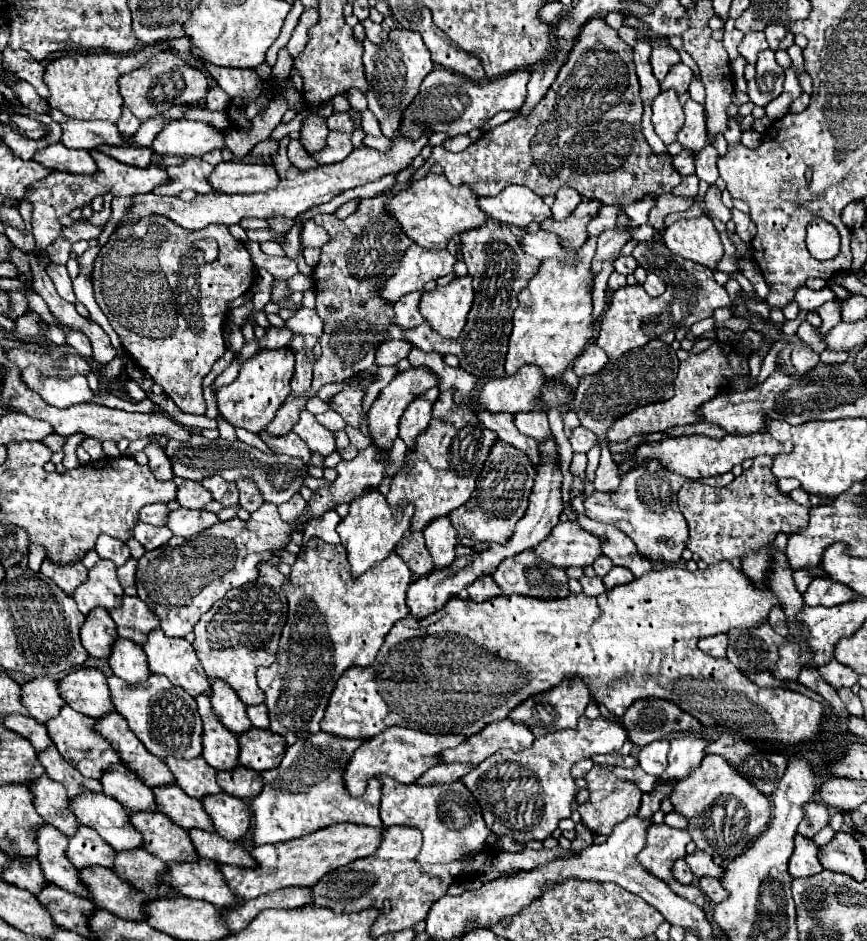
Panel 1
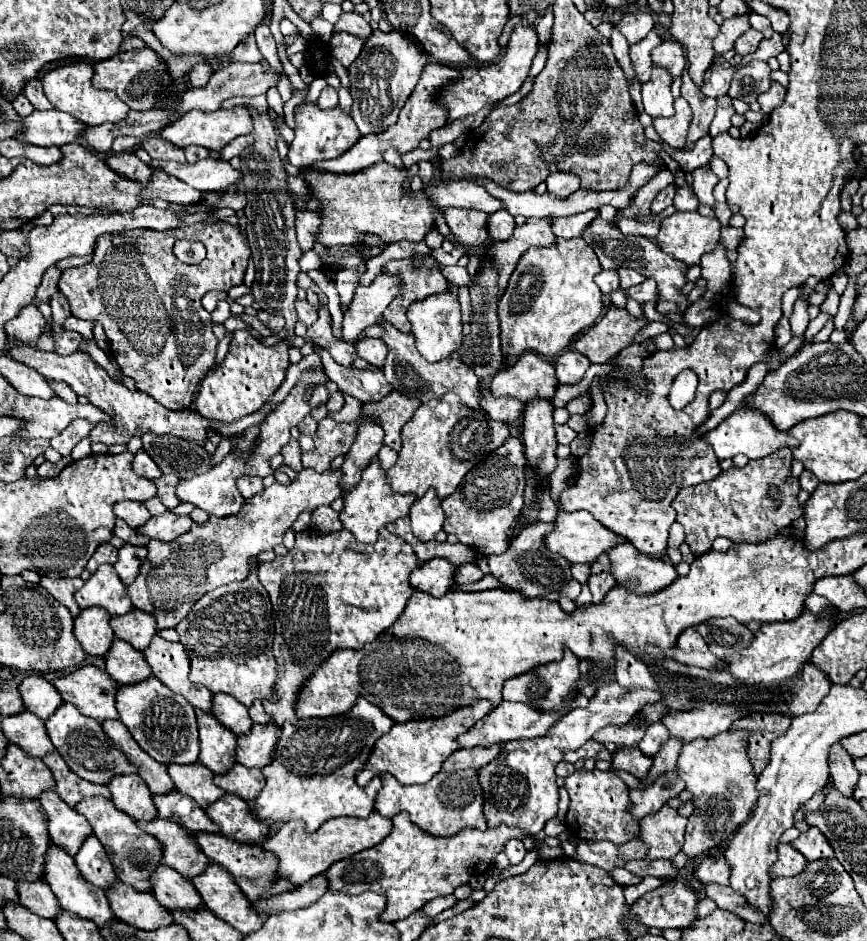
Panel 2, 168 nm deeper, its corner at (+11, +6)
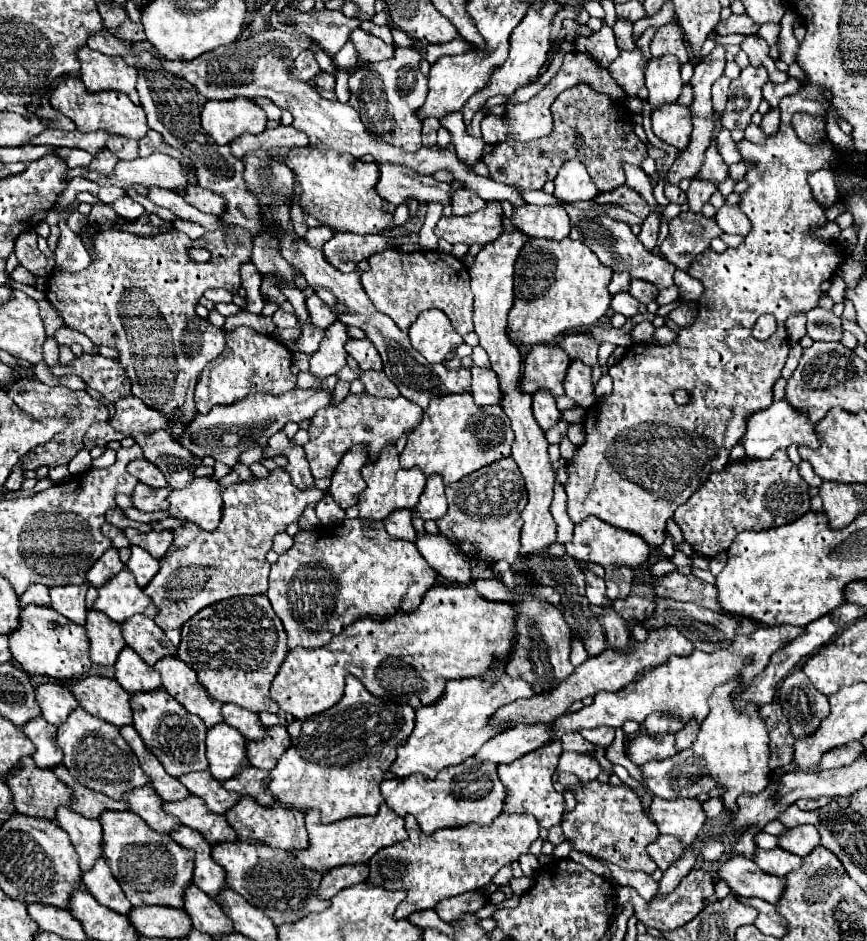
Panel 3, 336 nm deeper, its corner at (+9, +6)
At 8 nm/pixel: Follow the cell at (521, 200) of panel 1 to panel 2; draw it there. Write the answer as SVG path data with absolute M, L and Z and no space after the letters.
M456 181L456 183L440 183L438 187L426 187L434 203L442 209L448 207L462 207L462 209L476 209L484 213L496 213L504 207L498 199L492 199L484 187L470 183L470 181Z

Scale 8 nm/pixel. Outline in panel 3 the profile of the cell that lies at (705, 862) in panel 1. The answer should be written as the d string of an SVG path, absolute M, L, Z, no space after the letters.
M742 855L724 861L718 877L728 881L730 889L740 897L760 897L768 903L778 903L786 885L784 877L766 875L752 859Z

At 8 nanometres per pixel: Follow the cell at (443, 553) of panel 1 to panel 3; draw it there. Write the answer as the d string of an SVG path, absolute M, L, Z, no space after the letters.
M432 475L426 479L426 487L424 493L420 495L420 503L416 505L418 515L428 521L436 521L438 517L442 517L448 509L446 497L444 497L444 479L438 475Z

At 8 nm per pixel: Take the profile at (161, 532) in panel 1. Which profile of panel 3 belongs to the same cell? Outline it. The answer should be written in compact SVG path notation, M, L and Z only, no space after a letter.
M104 523L104 525L102 525L102 533L104 533L106 537L110 537L110 541L112 541L112 545L114 545L116 549L122 549L122 547L126 547L126 545L128 545L128 541L126 541L124 533L122 533L120 529L116 529L116 527L110 527L108 523Z

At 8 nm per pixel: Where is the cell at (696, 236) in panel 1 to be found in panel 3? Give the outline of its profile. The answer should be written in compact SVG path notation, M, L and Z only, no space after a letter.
M680 213L670 221L670 233L664 239L660 253L678 269L688 271L692 261L710 247L714 238L722 235L715 218L706 218L702 213Z

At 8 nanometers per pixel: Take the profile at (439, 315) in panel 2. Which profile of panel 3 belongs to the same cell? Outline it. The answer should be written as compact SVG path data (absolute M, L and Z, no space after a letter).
M430 309L418 315L410 325L410 341L430 363L442 363L446 353L462 343L462 337L452 329L450 319L438 309Z

